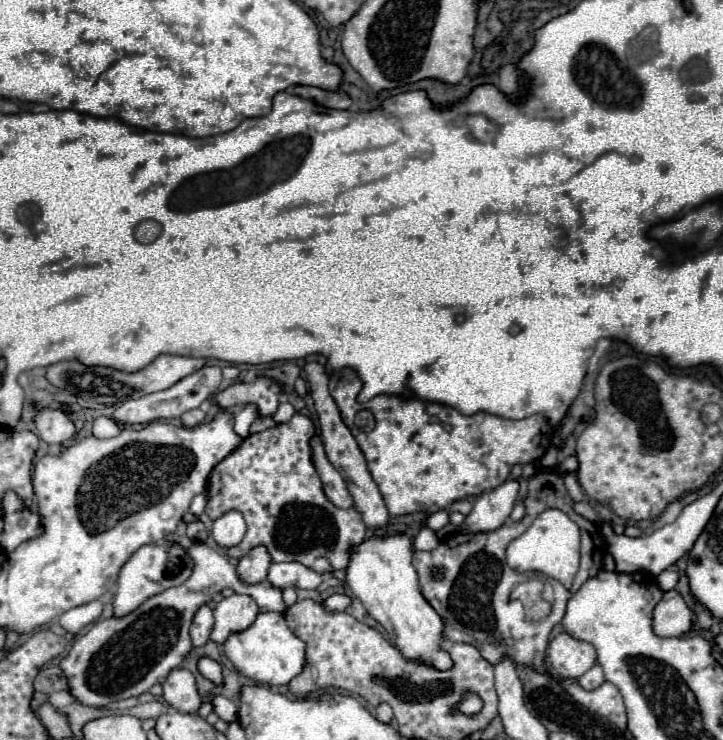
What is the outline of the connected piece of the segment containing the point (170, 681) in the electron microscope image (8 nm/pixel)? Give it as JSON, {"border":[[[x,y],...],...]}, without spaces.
{"border":[[[177,668],[167,676],[163,682],[163,698],[181,714],[197,714],[203,702],[195,684],[195,676],[185,668]]]}

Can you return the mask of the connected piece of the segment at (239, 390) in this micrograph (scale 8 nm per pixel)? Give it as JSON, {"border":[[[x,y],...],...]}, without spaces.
{"border":[[[257,378],[255,382],[233,384],[217,392],[213,400],[225,410],[231,410],[233,406],[257,404],[261,416],[273,416],[279,406],[279,392],[281,392],[281,386],[277,382],[269,378]]]}

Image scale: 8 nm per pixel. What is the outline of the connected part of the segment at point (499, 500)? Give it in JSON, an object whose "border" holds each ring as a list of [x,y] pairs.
{"border":[[[505,480],[491,492],[477,498],[471,514],[465,518],[463,528],[467,532],[487,532],[499,528],[511,514],[519,492],[519,480]]]}

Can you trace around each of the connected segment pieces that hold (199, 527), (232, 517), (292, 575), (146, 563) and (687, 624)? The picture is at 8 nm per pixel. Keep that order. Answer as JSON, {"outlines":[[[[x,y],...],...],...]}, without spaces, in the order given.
{"outlines":[[[[191,522],[191,524],[187,524],[187,536],[189,536],[193,542],[203,542],[203,540],[209,536],[209,532],[207,532],[207,528],[203,526],[203,522]]],[[[239,512],[223,514],[221,518],[217,518],[213,522],[211,536],[223,548],[237,546],[245,536],[245,520],[243,520],[243,516]]],[[[273,562],[269,566],[267,582],[273,584],[275,588],[305,588],[305,590],[315,590],[321,584],[321,574],[315,570],[297,564],[297,562]]],[[[173,542],[153,544],[139,548],[121,568],[119,580],[117,580],[117,594],[113,602],[113,616],[121,618],[123,614],[131,614],[131,610],[139,608],[147,598],[171,588],[183,584],[193,572],[193,562],[185,554],[185,550]]],[[[667,590],[653,610],[653,630],[657,636],[681,636],[691,630],[695,614],[687,608],[677,590]]]]}

